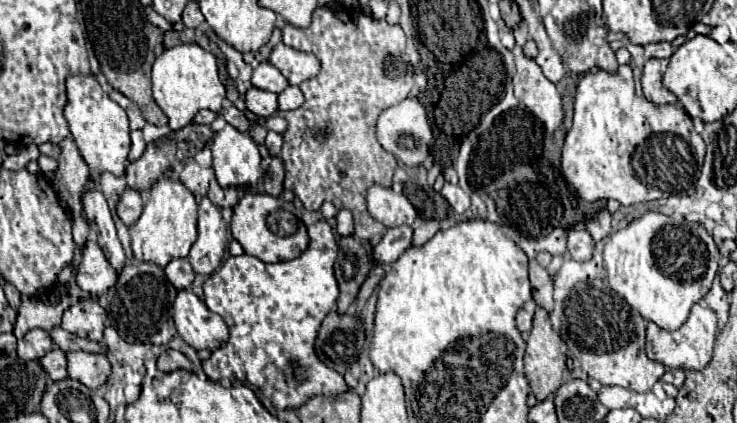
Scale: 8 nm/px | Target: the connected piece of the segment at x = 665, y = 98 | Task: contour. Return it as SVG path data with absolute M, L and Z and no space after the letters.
M650 58L644 64L644 72L642 72L642 90L644 96L652 102L652 104L676 104L678 98L664 88L662 84L662 74L666 70L666 60L658 60L658 58Z

